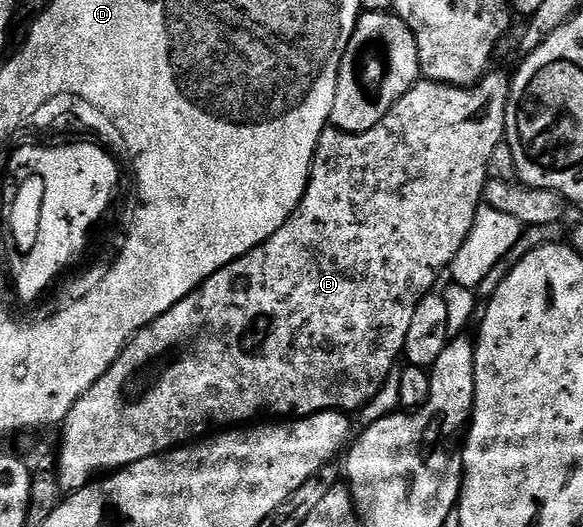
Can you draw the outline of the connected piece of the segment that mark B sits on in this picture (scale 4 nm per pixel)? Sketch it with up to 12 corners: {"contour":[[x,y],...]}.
{"contour":[[511,77],[327,126],[284,226],[139,330],[58,484],[380,390]]}

